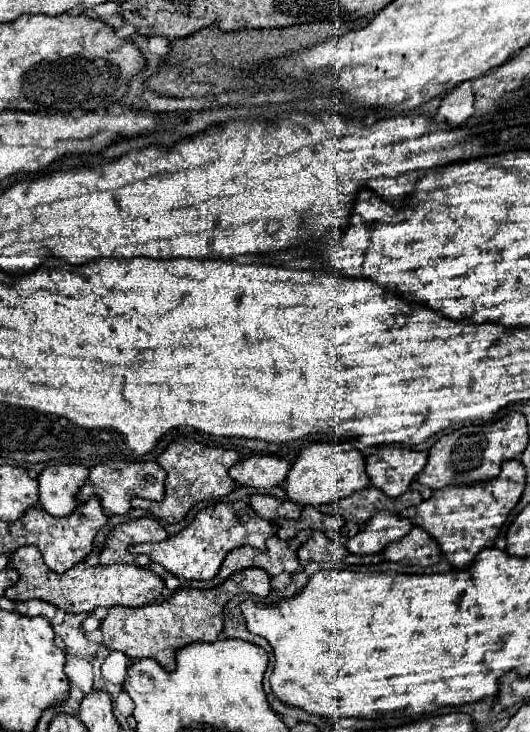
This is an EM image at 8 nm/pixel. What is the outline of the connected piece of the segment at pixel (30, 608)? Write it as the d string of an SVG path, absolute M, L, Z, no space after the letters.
M23 600L17 604L17 612L25 616L45 616L51 620L57 614L57 608L43 600Z

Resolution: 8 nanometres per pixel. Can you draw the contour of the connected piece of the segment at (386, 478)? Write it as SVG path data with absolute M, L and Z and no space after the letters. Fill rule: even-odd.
M391 445L371 454L365 462L367 476L375 488L387 496L401 496L427 464L427 452Z

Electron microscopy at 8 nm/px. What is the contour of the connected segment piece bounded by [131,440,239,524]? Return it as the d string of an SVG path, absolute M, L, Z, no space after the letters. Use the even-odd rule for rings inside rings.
M187 440L185 442L171 442L163 450L163 454L157 458L157 464L167 472L165 498L159 502L135 498L135 500L131 500L131 506L143 508L169 524L181 522L195 502L219 498L219 496L225 496L233 490L233 480L229 478L227 470L237 462L239 462L239 454L235 450L211 448L211 446L203 446L199 442L187 442Z

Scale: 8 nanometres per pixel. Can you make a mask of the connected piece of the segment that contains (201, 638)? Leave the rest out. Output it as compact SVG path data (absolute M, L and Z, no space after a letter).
M247 568L229 576L221 586L213 590L181 588L169 600L161 604L147 604L141 608L115 606L107 612L101 632L103 644L111 650L121 650L131 658L155 658L167 672L175 670L175 654L193 642L215 642L223 630L223 610L227 602L237 594L271 594L271 576L261 568Z

